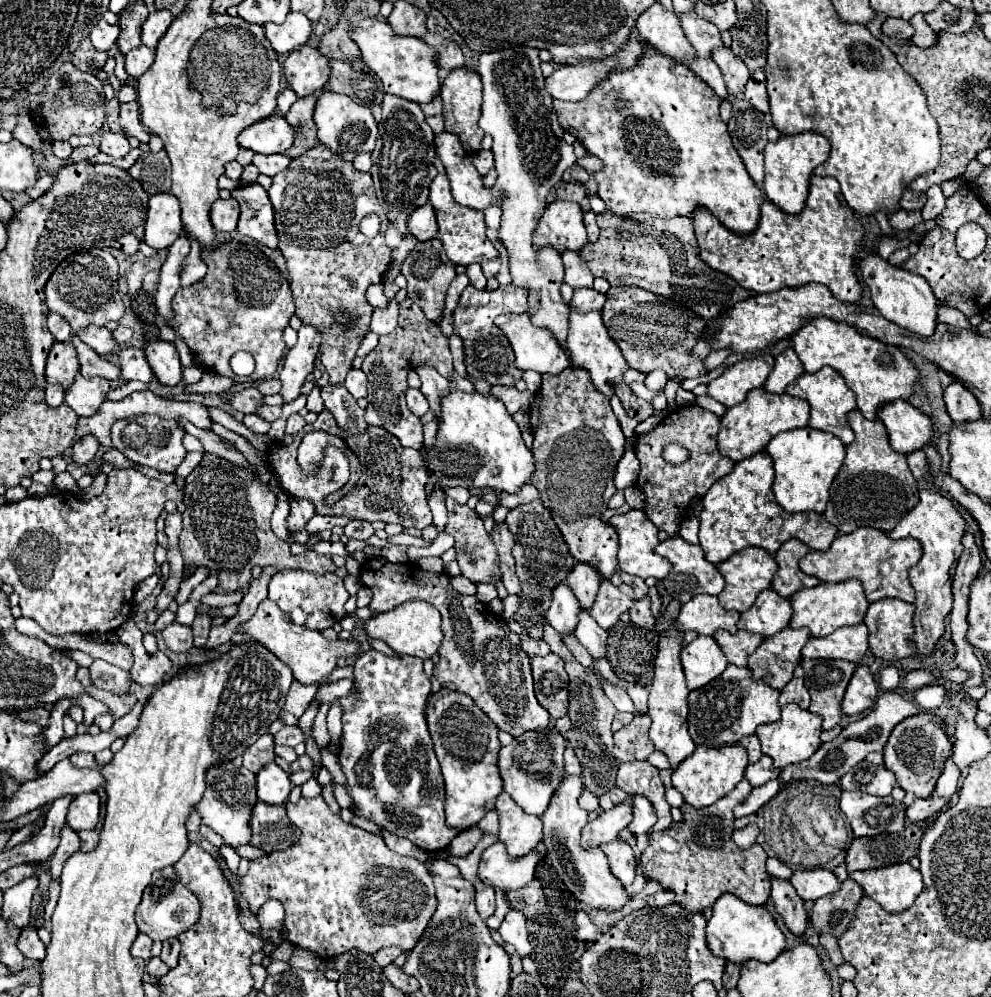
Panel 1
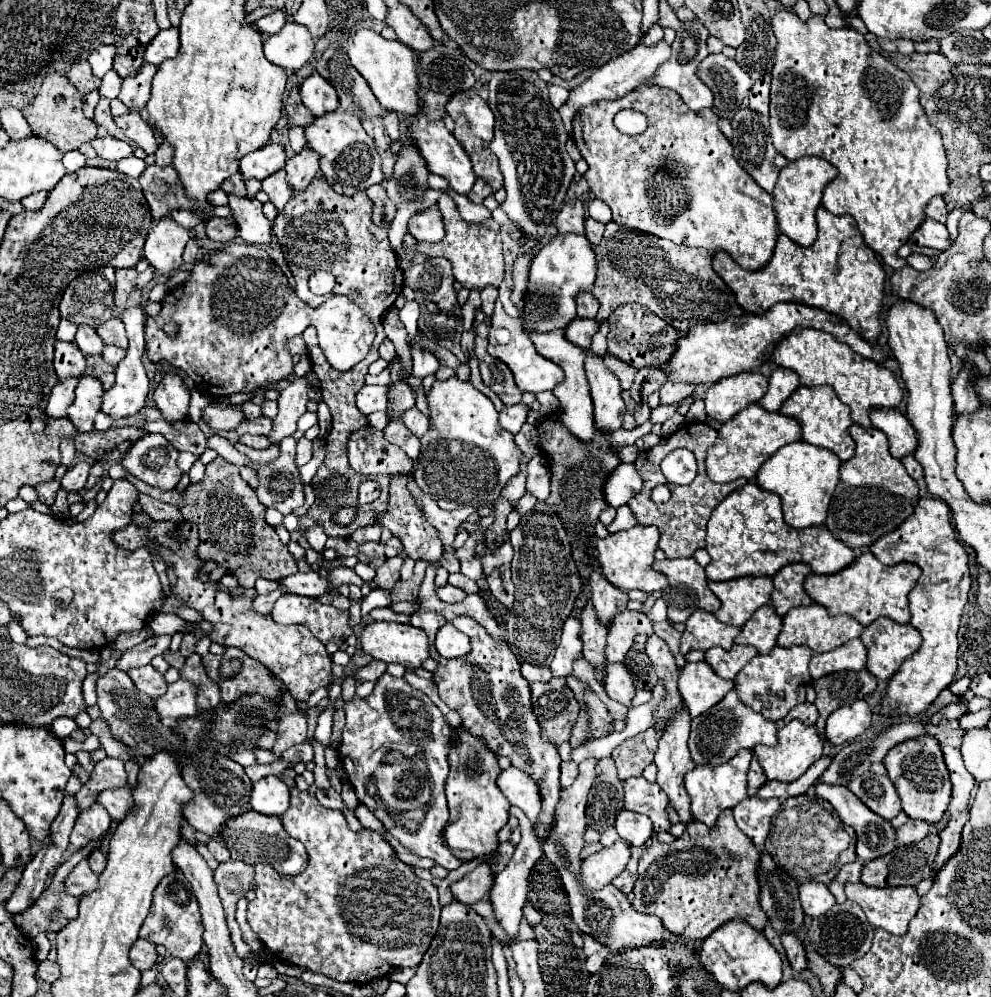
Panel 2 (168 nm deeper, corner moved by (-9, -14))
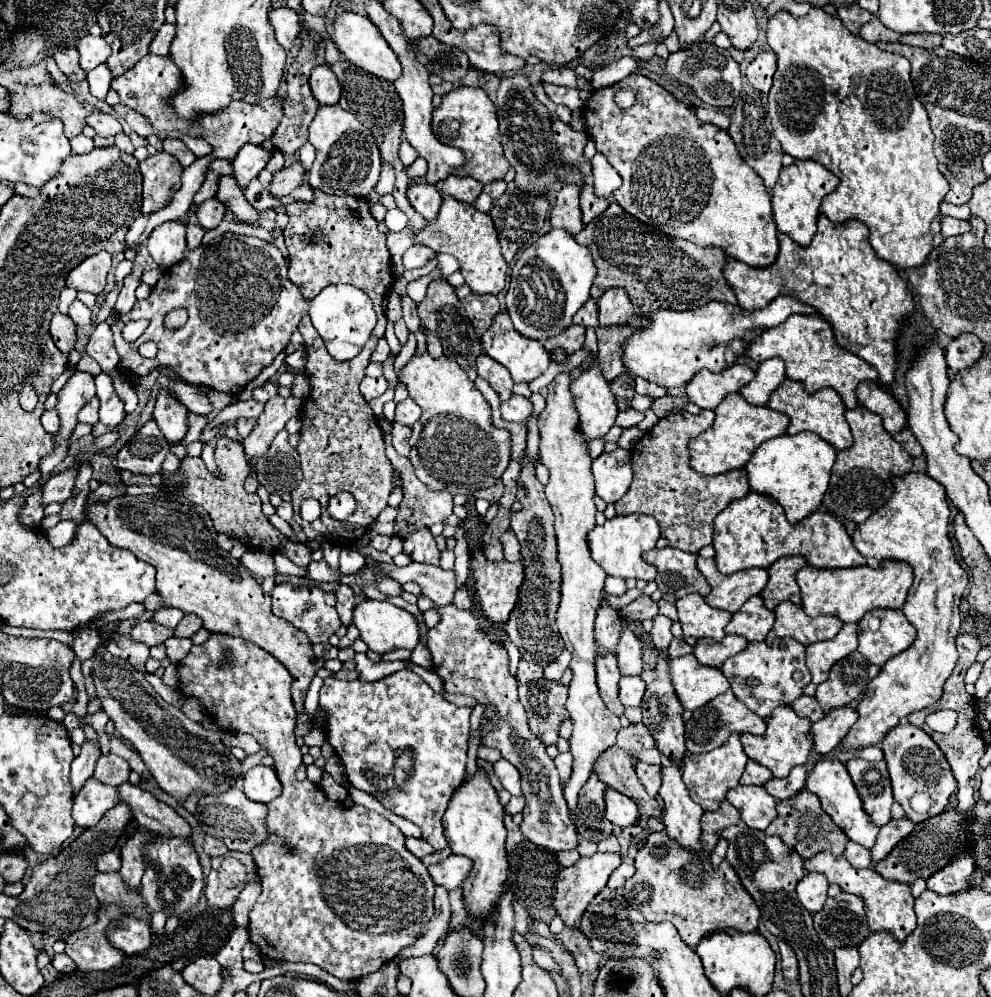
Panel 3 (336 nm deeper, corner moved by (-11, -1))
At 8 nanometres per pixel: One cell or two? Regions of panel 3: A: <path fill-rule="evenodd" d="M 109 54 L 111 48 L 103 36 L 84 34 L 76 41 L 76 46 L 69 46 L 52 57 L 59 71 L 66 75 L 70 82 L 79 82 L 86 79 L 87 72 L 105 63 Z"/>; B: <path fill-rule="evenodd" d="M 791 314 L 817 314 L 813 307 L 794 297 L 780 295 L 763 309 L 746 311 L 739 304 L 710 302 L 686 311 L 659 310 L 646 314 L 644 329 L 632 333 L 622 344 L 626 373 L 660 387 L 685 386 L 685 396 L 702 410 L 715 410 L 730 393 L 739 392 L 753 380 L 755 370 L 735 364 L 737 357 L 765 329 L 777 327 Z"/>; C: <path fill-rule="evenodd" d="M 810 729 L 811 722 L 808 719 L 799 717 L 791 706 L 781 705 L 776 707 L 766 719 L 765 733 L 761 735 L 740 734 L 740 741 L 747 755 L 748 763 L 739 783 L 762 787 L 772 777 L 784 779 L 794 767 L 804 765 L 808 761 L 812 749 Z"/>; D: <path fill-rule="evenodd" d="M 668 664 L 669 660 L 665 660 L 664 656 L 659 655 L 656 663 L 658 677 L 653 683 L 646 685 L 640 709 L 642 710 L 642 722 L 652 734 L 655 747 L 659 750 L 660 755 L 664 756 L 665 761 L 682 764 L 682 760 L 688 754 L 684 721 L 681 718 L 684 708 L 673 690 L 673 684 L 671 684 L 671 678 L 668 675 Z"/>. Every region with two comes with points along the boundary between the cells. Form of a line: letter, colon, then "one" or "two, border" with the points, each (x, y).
A: two, border (76, 46), (77, 62), (86, 72)
B: two, border (734, 364), (719, 372), (705, 369), (698, 371), (684, 385)
C: two, border (748, 760), (751, 759), (762, 764), (773, 776)
D: one

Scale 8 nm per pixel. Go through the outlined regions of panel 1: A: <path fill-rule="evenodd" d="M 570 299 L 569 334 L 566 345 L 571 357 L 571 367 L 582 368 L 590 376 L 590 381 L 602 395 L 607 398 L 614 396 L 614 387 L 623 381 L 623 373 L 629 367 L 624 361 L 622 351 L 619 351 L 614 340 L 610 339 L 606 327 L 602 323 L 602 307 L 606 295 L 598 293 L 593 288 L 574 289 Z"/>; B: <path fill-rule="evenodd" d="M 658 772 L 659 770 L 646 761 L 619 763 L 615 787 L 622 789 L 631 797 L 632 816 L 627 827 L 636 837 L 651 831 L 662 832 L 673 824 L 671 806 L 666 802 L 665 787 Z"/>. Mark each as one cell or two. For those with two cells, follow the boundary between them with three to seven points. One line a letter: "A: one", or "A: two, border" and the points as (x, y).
A: two, border (572, 310), (581, 312), (590, 310), (600, 311)
B: two, border (631, 797), (636, 794), (642, 795), (651, 804), (656, 816), (651, 826), (653, 830)

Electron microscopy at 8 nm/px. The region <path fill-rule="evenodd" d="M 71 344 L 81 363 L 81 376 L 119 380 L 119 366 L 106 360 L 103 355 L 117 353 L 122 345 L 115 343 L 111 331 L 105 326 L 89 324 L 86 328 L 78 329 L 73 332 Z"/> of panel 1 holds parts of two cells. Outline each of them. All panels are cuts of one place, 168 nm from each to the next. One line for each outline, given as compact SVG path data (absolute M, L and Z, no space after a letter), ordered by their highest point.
M89 324L86 328L78 329L77 332L73 332L73 337L81 340L86 347L92 348L94 353L98 353L100 356L115 354L122 347L121 344L115 343L110 330L97 324Z
M71 337L71 344L78 355L79 363L81 363L81 376L84 377L101 377L105 380L119 380L119 366L116 362L109 362L90 347L86 347L81 340Z

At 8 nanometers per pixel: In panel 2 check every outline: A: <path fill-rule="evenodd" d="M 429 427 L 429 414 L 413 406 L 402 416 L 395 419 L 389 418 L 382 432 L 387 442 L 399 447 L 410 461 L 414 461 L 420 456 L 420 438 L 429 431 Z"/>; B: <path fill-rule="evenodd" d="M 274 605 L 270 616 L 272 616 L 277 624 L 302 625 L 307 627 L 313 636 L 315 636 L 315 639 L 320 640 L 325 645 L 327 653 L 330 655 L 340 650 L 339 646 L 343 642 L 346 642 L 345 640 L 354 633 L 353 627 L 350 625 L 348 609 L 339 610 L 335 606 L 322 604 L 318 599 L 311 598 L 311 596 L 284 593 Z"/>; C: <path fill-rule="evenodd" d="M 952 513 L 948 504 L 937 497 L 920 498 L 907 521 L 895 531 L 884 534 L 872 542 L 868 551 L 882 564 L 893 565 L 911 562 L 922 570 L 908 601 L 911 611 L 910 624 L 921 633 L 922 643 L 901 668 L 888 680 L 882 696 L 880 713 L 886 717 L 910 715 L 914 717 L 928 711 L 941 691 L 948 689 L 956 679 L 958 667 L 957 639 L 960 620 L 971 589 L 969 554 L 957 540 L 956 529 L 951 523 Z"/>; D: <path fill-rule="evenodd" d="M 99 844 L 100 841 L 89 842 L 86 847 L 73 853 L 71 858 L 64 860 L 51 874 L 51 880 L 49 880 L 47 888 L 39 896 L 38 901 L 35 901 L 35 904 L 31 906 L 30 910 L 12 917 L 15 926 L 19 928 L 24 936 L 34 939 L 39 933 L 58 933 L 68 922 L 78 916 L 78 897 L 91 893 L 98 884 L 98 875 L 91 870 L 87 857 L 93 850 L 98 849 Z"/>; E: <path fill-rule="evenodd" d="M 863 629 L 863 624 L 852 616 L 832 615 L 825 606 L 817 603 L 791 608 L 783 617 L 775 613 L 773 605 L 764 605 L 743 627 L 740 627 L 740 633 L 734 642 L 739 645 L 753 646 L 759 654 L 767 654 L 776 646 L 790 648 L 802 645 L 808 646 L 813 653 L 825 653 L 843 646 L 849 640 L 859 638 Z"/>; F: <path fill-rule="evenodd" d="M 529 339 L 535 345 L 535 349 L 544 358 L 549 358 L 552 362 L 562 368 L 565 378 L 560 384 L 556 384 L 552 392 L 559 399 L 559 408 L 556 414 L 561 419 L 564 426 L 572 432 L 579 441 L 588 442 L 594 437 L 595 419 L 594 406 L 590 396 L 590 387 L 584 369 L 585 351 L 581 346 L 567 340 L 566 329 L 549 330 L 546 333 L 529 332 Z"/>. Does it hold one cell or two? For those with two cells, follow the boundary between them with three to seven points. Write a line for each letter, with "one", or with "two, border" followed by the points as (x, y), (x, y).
A: two, border (401, 416), (402, 423), (419, 439)
B: one
C: one
D: two, border (86, 859), (80, 861), (67, 874), (63, 883), (63, 888), (77, 897)
E: two, border (783, 617), (782, 627), (777, 639), (778, 645)
F: one

